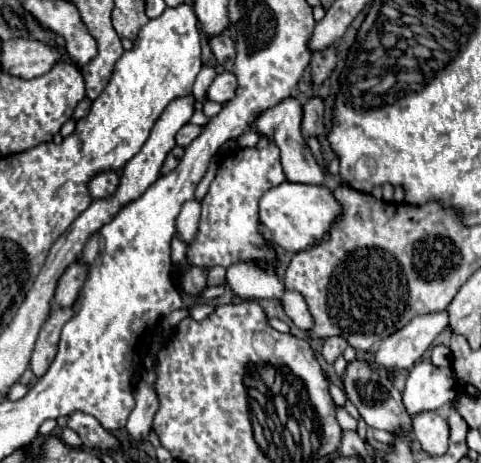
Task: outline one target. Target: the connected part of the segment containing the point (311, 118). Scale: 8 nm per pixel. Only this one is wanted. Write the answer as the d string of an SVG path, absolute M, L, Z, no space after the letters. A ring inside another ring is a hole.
M315 95L303 103L303 121L301 121L303 137L317 137L325 133L323 125L323 101Z

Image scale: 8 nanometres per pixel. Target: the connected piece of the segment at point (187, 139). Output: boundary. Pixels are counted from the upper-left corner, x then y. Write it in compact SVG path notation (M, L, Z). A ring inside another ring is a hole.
M187 123L187 125L183 125L183 127L179 129L179 133L175 135L175 141L177 141L179 147L187 147L199 133L201 133L201 127L199 127L199 125Z

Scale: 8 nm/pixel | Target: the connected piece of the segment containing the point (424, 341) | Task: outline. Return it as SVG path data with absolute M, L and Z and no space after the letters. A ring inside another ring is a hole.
M447 311L415 317L407 327L389 335L373 351L373 365L387 371L413 367L429 349L433 339L447 327Z

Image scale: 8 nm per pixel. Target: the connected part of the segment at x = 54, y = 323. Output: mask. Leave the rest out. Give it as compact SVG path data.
M55 307L49 313L49 317L47 317L39 337L37 337L33 355L31 355L31 371L37 377L43 377L47 373L47 367L51 365L51 359L55 359L61 329L71 317L73 317L73 309L59 309L59 307Z

